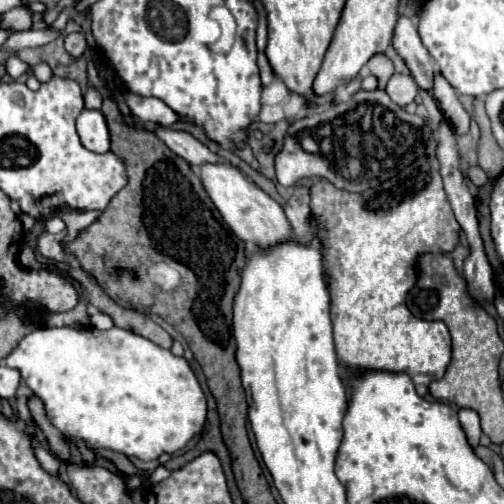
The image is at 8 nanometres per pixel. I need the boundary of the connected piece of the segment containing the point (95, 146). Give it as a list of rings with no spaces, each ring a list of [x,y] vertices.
[[[82,110],[76,120],[76,130],[84,148],[96,154],[106,154],[110,150],[108,126],[100,110]]]

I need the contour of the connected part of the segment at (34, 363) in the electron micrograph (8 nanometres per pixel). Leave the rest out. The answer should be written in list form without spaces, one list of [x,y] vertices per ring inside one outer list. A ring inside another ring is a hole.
[[[42,328],[42,330],[36,330],[32,334],[28,334],[14,348],[14,352],[6,358],[6,366],[20,370],[20,374],[26,380],[26,384],[30,386],[30,390],[44,400],[46,414],[48,414],[50,422],[62,434],[66,434],[68,438],[80,438],[80,440],[88,442],[88,446],[92,446],[92,448],[110,448],[110,450],[122,452],[126,456],[136,456],[136,458],[148,462],[148,460],[156,460],[164,452],[172,454],[172,452],[184,448],[196,434],[200,434],[204,430],[204,424],[206,424],[206,414],[208,414],[206,396],[204,396],[204,392],[202,392],[200,384],[198,384],[196,374],[192,372],[190,364],[186,362],[186,358],[178,358],[170,350],[160,348],[158,344],[154,344],[154,342],[150,342],[150,340],[130,332],[130,330],[122,330],[122,328],[112,328],[112,330],[96,330],[96,328]]]

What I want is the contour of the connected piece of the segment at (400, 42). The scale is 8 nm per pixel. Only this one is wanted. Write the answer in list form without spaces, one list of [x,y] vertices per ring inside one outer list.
[[[410,16],[398,18],[392,46],[398,52],[398,56],[404,60],[404,64],[410,70],[416,84],[424,92],[432,92],[434,78],[440,68],[438,68],[436,60],[430,56],[430,52],[424,48],[424,44],[420,42],[414,18],[410,18]]]

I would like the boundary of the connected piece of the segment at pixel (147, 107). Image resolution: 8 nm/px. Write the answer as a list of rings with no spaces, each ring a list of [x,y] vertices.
[[[130,94],[130,112],[136,122],[154,122],[154,124],[162,124],[162,126],[170,126],[174,122],[184,122],[182,116],[172,112],[158,98],[144,98],[144,96]]]

